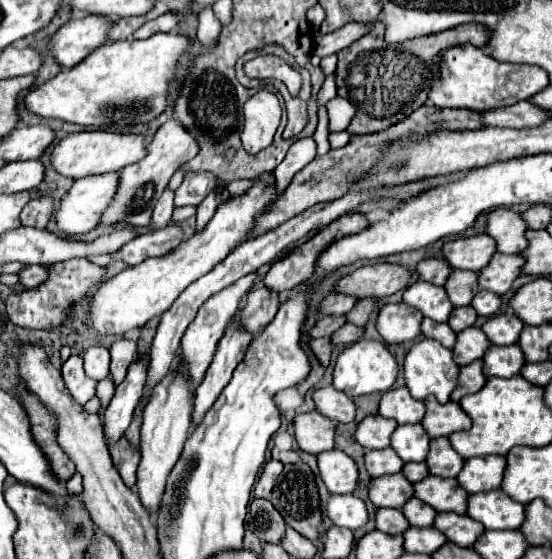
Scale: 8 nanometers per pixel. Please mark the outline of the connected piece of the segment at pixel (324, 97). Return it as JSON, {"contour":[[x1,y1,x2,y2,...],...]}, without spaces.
{"contour":[[330,74,330,76,326,76,322,90,318,92,318,106,324,106,334,96,336,96,336,82,334,82,334,74]]}

